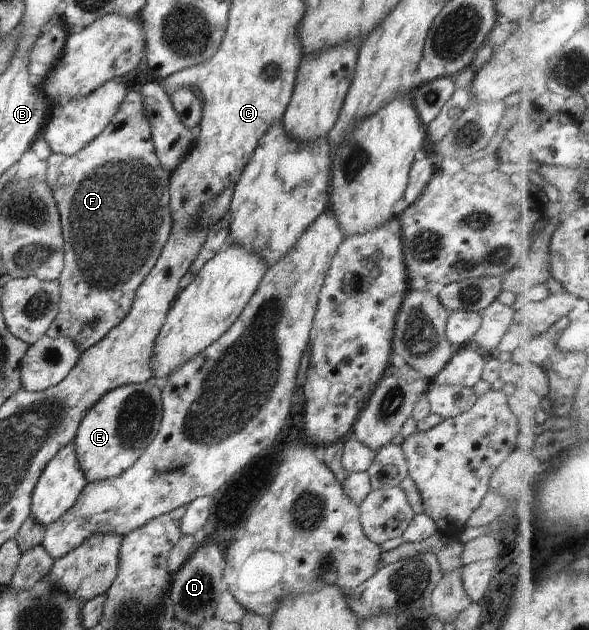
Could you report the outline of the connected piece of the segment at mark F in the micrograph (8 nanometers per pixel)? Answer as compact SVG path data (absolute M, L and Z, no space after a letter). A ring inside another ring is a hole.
M131 86L120 110L95 140L72 156L53 153L47 159L44 181L52 190L62 220L64 265L57 280L60 286L58 313L46 336L72 338L82 353L103 340L126 318L134 304L136 290L156 265L172 231L171 174L160 166L150 134L142 96Z

